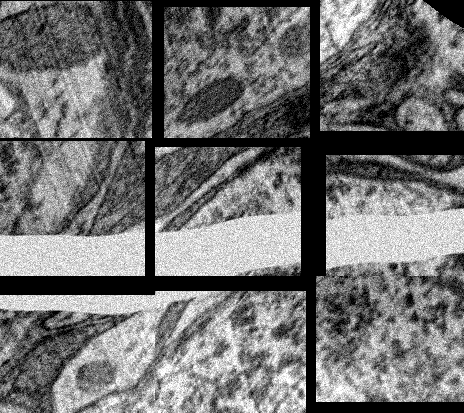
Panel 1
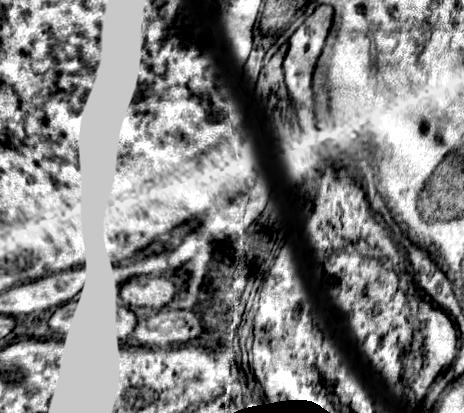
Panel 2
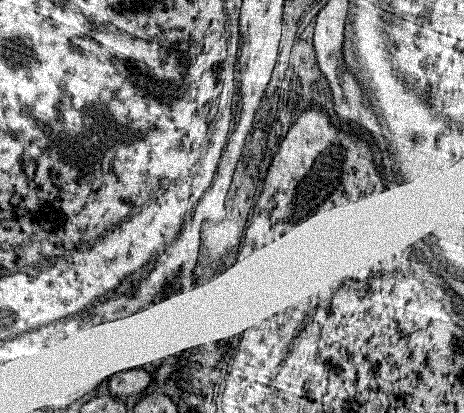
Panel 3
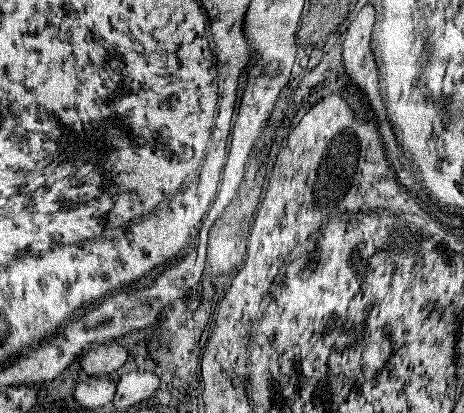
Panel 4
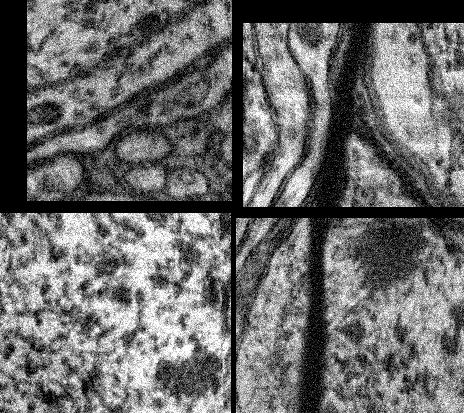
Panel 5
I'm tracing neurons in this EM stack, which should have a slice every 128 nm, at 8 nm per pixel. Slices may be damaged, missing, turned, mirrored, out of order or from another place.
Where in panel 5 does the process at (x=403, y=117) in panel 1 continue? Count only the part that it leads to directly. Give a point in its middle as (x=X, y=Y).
(x=139, y=146)

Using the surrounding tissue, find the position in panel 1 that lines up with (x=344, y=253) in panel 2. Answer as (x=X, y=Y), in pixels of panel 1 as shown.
(x=179, y=55)

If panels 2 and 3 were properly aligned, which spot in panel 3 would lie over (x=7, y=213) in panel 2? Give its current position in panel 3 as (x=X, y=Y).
(x=22, y=256)

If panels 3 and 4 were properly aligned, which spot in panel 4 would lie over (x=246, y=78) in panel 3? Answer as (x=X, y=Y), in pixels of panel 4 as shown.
(x=248, y=89)

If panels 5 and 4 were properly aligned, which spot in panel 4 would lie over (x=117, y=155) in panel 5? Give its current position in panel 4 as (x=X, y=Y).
(x=75, y=372)

